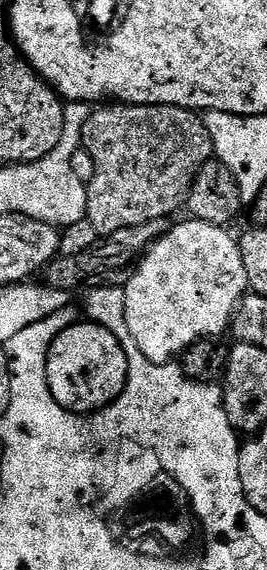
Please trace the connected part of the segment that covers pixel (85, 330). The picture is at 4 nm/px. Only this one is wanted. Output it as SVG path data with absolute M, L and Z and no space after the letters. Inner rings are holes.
M79 322L64 330L51 343L46 377L52 398L56 398L60 406L70 412L89 414L111 404L124 390L128 358L112 330L93 322Z

